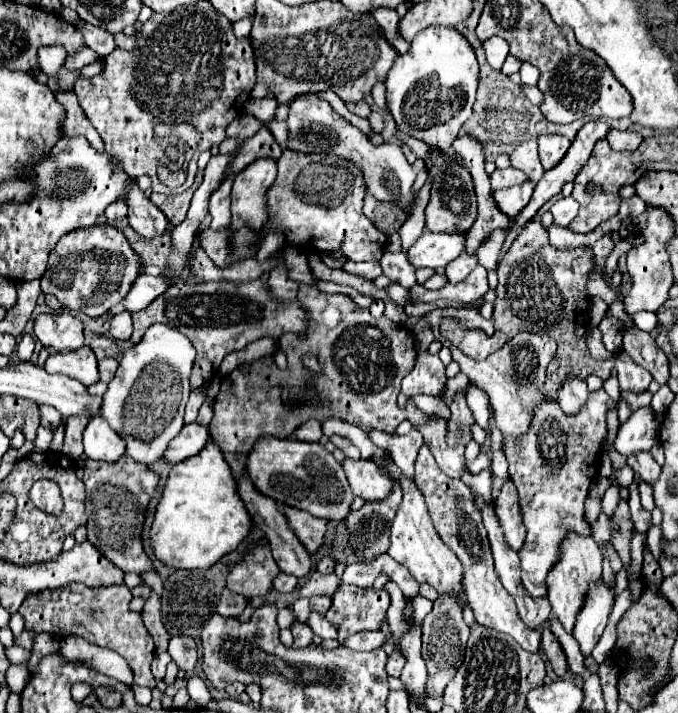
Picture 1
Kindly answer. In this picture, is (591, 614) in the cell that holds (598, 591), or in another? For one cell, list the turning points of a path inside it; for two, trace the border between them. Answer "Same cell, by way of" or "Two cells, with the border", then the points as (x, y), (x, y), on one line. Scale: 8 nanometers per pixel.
Same cell, by way of (598, 603)

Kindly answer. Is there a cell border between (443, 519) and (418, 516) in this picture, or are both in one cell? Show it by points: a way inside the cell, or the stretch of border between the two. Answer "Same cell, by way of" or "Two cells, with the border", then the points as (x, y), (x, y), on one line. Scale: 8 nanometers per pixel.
Two cells, with the border (416, 479), (418, 489), (420, 489), (425, 497), (426, 507), (436, 533), (444, 542), (444, 545), (447, 545), (457, 557)

